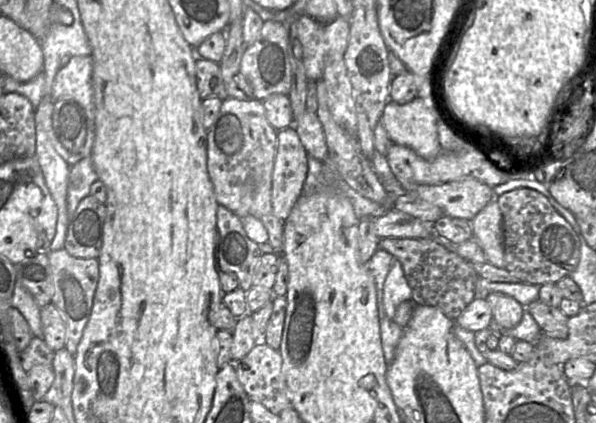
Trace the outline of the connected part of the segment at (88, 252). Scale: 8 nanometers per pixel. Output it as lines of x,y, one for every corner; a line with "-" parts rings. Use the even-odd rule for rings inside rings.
88,195
81,200
67,229
65,250
73,257
98,258
103,244
106,204

